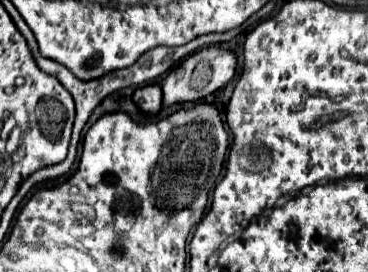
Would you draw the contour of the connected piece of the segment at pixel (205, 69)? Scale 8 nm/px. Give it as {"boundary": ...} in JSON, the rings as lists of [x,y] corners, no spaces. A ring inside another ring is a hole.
{"boundary":[[[207,46],[201,48],[199,52],[191,54],[187,60],[181,62],[181,66],[173,68],[163,80],[161,80],[161,88],[163,88],[163,104],[175,104],[175,102],[195,102],[199,98],[205,98],[207,94],[215,92],[217,88],[221,88],[223,84],[227,84],[233,76],[235,76],[235,68],[237,68],[237,56],[235,52],[221,48],[221,46]]]}

